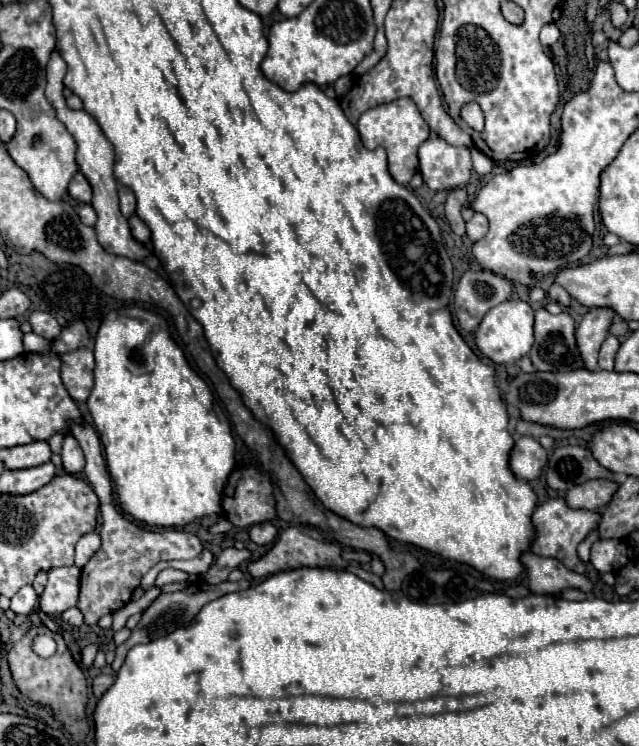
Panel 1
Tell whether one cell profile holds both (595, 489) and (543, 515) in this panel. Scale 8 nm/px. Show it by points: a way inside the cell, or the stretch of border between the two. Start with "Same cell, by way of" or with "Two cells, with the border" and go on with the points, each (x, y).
Two cells, with the border (564, 495), (566, 499), (566, 504), (568, 504), (570, 508), (574, 508), (574, 510), (591, 510), (600, 512)

